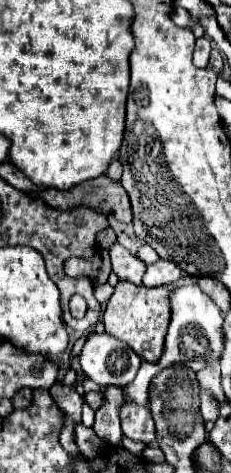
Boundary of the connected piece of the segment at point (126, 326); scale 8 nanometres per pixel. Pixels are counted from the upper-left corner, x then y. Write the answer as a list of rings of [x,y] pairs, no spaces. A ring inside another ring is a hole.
[[[182,275],[181,278],[169,285],[160,287],[144,287],[144,285],[134,285],[130,281],[118,281],[114,287],[114,293],[106,305],[104,311],[104,327],[110,335],[118,337],[120,341],[128,343],[144,361],[148,363],[158,363],[162,351],[164,351],[164,337],[166,337],[166,327],[170,323],[170,293],[178,287],[195,284],[198,281],[196,277]]]

